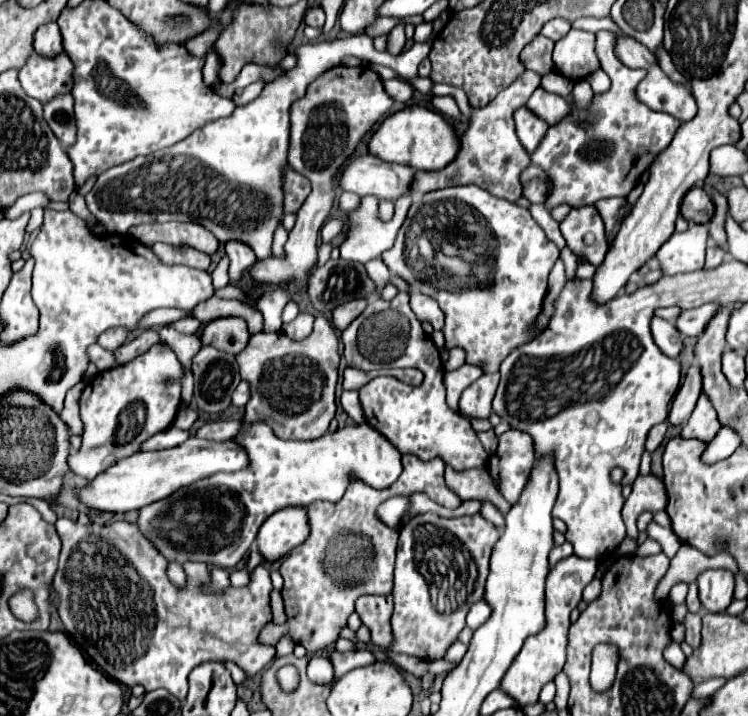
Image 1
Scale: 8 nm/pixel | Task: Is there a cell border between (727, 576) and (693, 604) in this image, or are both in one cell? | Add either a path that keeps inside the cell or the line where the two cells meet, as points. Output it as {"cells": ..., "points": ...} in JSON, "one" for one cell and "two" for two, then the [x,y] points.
{"cells":"two","points":[[696,582],[696,584],[698,585],[698,594],[703,612]]}

